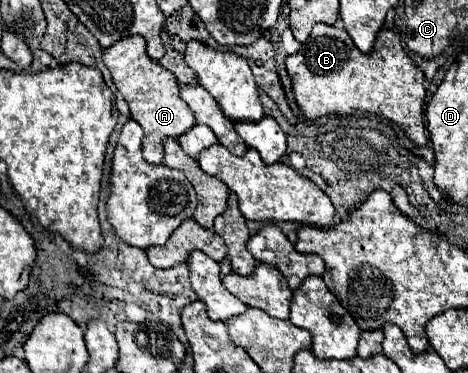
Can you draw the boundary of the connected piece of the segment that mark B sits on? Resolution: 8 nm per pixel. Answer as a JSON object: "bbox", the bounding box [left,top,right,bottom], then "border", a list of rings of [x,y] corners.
{"bbox":[286,24,428,146],"border":[[[316,24],[308,42],[286,58],[286,70],[292,78],[296,104],[306,120],[316,122],[328,114],[346,116],[352,112],[380,114],[398,124],[416,146],[428,144],[422,116],[424,72],[406,56],[398,30],[382,28],[374,50],[366,56],[356,48],[346,30]]]}

